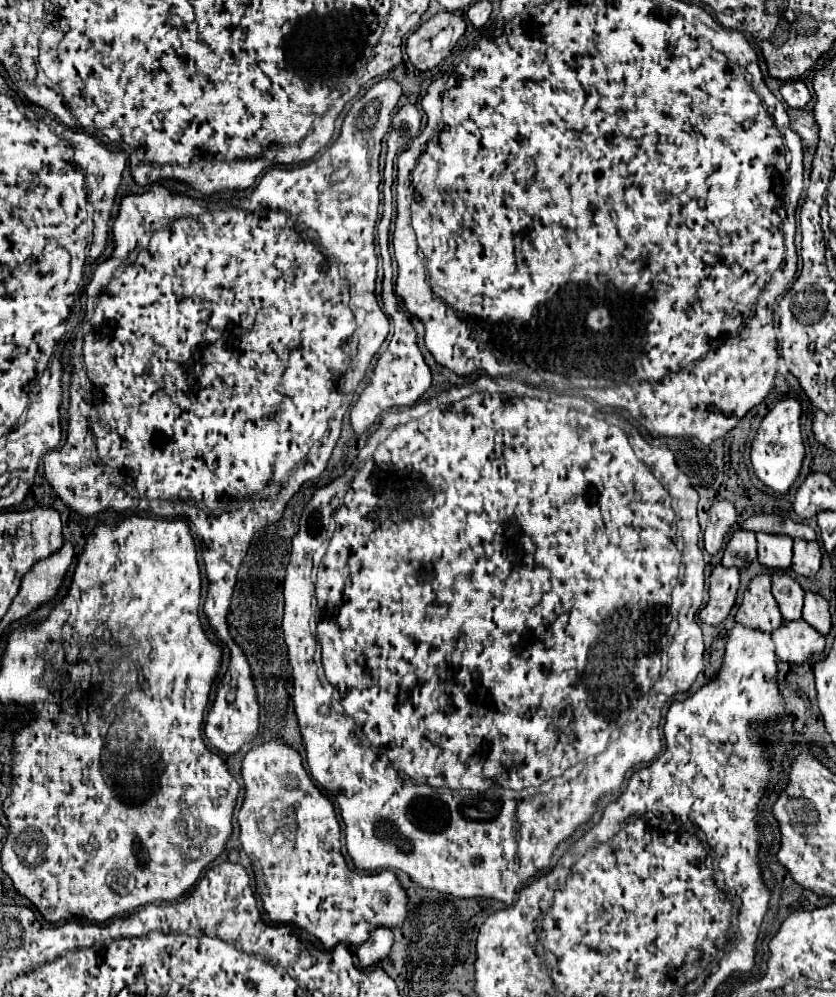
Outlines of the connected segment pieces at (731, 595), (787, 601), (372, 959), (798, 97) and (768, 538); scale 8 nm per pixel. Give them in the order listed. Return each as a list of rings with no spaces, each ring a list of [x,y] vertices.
[[[722,563],[714,565],[710,575],[708,603],[700,611],[700,619],[708,625],[722,623],[736,603],[738,585],[740,585],[740,579],[738,579],[736,567],[724,567]]]
[[[774,571],[772,575],[772,595],[778,601],[780,613],[786,621],[802,617],[804,589],[784,571]]]
[[[376,927],[376,931],[370,931],[370,939],[366,939],[366,943],[362,943],[356,951],[358,959],[360,959],[360,965],[364,969],[368,969],[372,965],[378,965],[390,953],[392,943],[394,943],[392,929]]]
[[[788,81],[780,87],[780,93],[788,107],[804,107],[812,99],[804,81]]]
[[[756,533],[758,561],[770,569],[788,569],[792,561],[792,537]]]

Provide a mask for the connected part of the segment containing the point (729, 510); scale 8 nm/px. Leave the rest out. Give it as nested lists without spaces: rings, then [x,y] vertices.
[[[716,501],[710,511],[708,511],[710,519],[704,531],[704,547],[710,555],[716,555],[720,551],[720,547],[724,545],[724,537],[728,533],[728,529],[734,525],[736,521],[736,509],[730,501]]]

